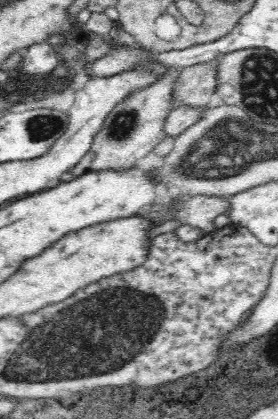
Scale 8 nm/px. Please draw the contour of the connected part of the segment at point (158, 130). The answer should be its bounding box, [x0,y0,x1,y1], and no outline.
[69,63,181,179]

